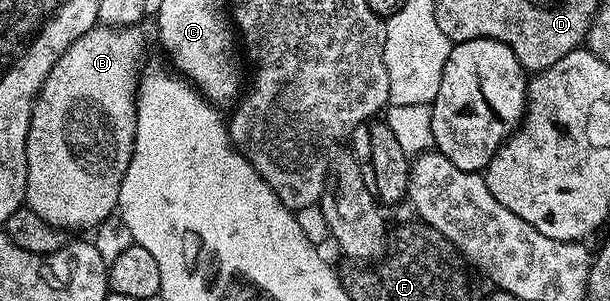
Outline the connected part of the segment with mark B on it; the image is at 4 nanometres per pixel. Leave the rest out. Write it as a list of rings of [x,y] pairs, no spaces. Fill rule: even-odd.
[[[99,24],[95,29],[85,32],[85,36],[78,38],[60,56],[57,64],[49,72],[45,84],[39,90],[38,97],[35,98],[29,122],[29,136],[27,137],[27,200],[25,206],[26,209],[37,212],[37,216],[41,216],[41,220],[45,220],[51,226],[58,226],[64,232],[87,229],[90,231],[116,213],[121,192],[121,180],[125,180],[125,168],[129,168],[129,160],[133,156],[133,144],[135,143],[135,87],[137,71],[144,61],[143,34],[139,30],[141,29],[138,25],[110,28]]]

